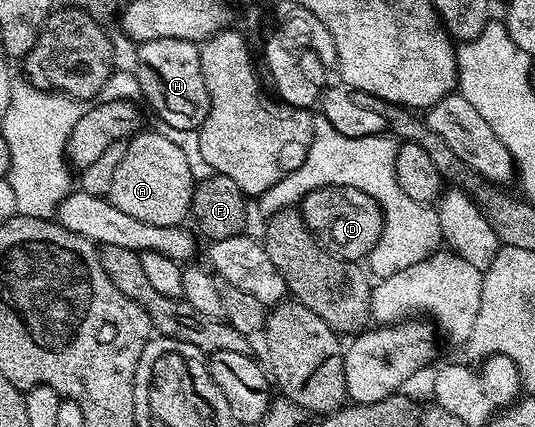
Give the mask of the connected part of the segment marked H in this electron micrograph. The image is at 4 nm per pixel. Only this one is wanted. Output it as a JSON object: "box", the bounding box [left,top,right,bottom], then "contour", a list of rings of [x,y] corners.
{"box":[135,37,209,133],"contour":[[[157,37],[135,49],[135,80],[148,106],[169,127],[194,133],[209,114],[209,90],[205,86],[205,74],[201,74],[200,45],[181,38]]]}

